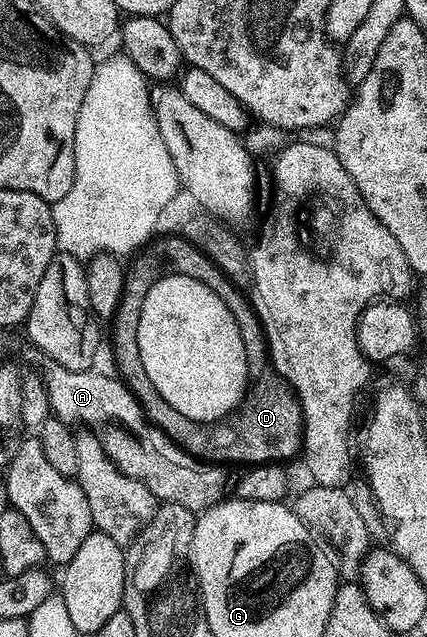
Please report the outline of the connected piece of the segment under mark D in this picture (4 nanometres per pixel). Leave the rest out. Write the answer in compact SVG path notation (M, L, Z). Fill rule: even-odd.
M175 233L175 235L166 235L163 239L157 239L147 243L133 256L132 262L134 264L126 271L126 284L122 290L122 300L118 306L118 312L114 314L112 320L114 328L110 331L110 347L114 350L114 363L118 366L117 378L121 379L126 388L136 397L136 401L146 414L147 423L163 431L174 444L180 449L184 449L189 455L193 455L195 459L219 465L231 465L230 463L257 465L260 463L278 463L286 461L282 459L290 459L293 455L297 456L302 449L302 406L299 405L298 397L294 394L290 382L271 364L270 346L266 343L266 330L262 328L262 322L259 321L258 314L254 312L253 302L247 296L245 299L242 296L245 294L240 288L199 247L189 243L181 234ZM166 275L204 277L208 289L212 289L212 293L216 293L216 297L220 297L224 301L224 305L228 305L228 313L232 313L232 317L236 317L236 325L240 329L240 341L244 341L246 374L248 376L246 394L242 396L234 410L229 411L227 415L220 417L214 423L201 423L178 415L176 409L172 409L172 405L168 405L168 401L164 401L164 397L160 397L160 393L156 393L156 385L152 385L148 373L144 373L144 361L140 361L140 337L138 336L140 317L138 310L142 308L144 297L148 297L148 289L152 285L156 285L156 281L160 281Z

